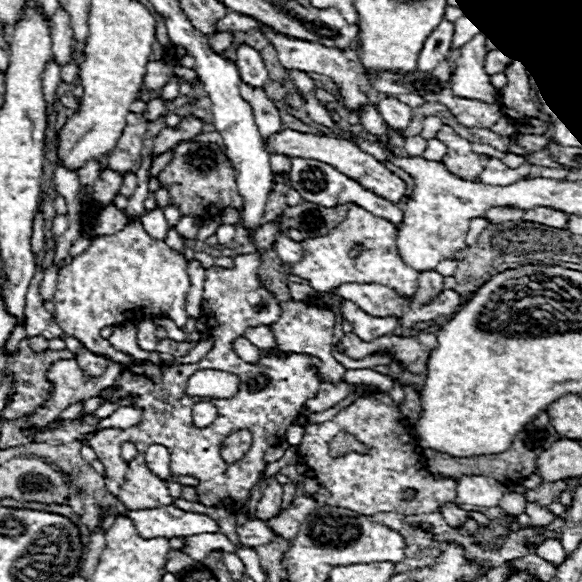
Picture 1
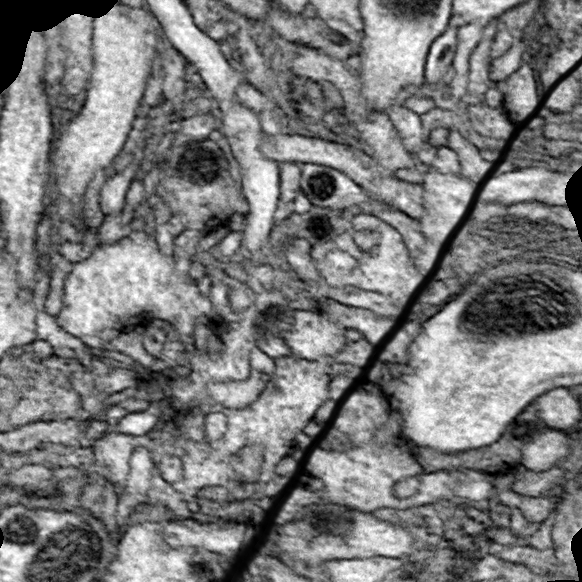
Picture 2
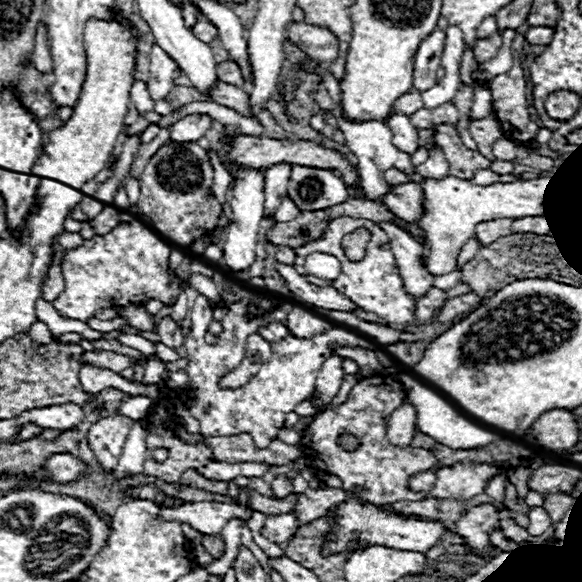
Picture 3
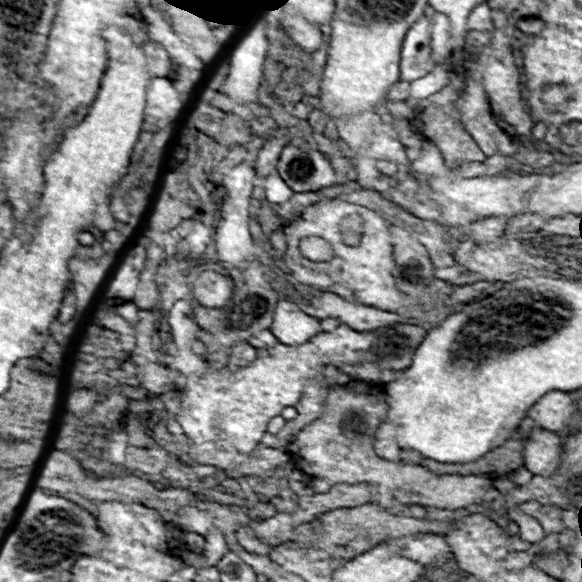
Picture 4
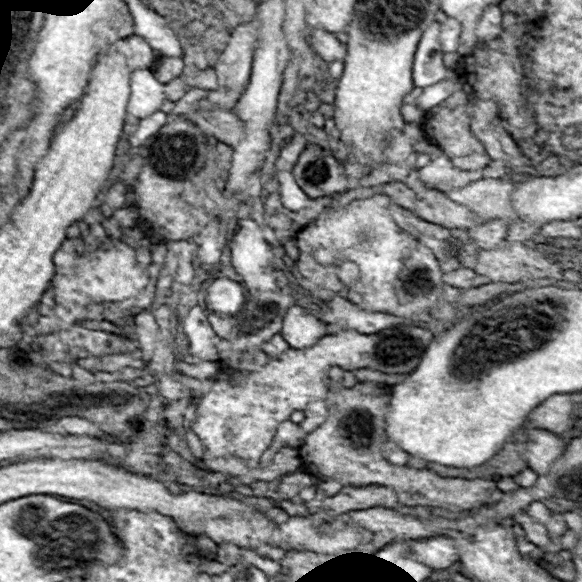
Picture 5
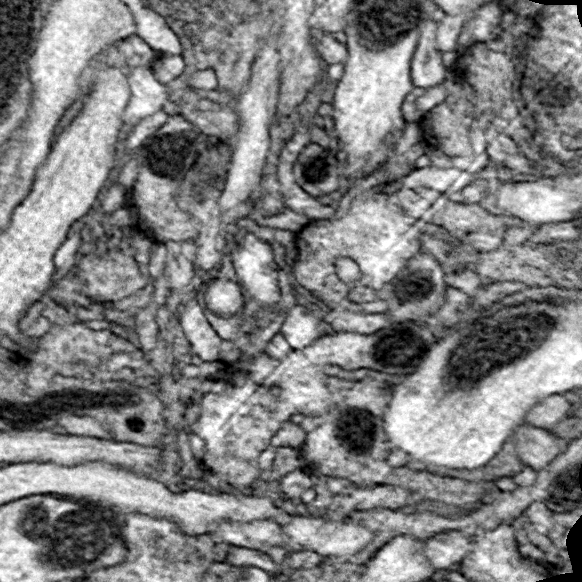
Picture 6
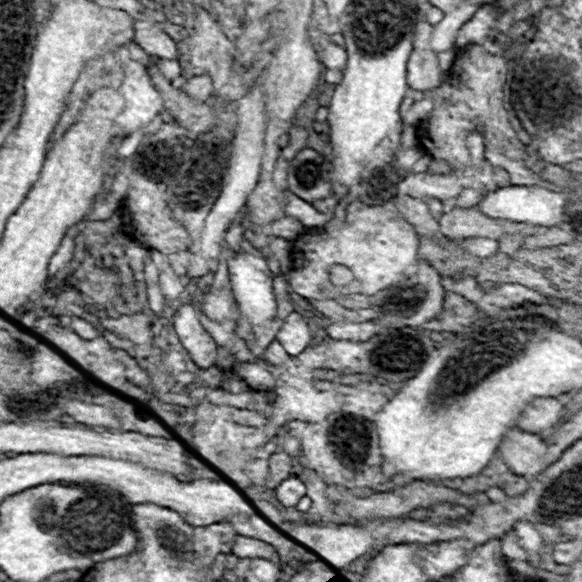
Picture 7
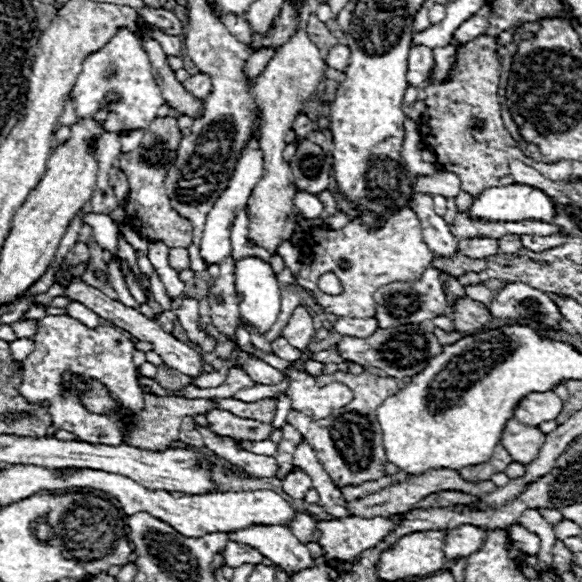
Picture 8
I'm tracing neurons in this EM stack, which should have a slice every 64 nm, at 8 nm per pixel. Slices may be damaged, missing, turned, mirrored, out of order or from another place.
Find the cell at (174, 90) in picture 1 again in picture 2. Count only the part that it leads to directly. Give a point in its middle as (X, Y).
(174, 63)

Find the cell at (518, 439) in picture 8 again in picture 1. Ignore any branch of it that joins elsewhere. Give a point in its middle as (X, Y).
(567, 459)

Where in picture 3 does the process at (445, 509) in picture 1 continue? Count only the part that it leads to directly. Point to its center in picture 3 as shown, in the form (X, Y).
(476, 524)

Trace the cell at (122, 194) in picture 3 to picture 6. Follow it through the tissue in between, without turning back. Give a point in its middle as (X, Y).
(115, 198)

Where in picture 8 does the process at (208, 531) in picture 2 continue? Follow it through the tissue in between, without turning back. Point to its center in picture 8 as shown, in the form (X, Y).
(276, 543)

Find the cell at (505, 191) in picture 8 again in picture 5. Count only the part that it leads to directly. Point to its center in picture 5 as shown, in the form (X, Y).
(563, 198)

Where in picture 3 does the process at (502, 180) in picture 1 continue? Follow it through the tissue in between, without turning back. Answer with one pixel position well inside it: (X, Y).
(485, 177)

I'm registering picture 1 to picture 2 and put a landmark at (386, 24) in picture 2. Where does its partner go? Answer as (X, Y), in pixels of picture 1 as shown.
(379, 18)

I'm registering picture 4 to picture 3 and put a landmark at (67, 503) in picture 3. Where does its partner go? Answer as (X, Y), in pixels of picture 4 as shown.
(51, 501)

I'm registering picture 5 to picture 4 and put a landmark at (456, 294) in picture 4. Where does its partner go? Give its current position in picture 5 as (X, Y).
(462, 297)

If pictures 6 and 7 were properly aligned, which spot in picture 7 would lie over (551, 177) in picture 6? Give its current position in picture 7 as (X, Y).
(549, 180)

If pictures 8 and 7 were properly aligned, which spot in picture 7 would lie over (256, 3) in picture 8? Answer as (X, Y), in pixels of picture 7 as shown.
(253, 6)

